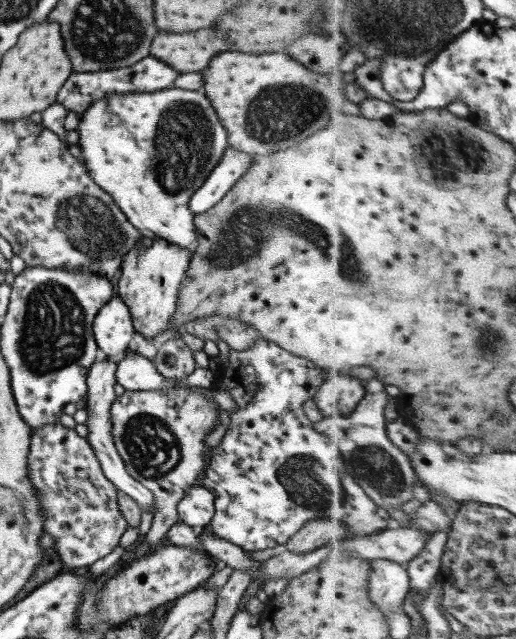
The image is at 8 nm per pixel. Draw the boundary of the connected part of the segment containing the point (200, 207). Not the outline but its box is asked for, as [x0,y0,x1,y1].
[188,147,253,216]

